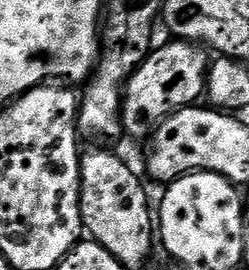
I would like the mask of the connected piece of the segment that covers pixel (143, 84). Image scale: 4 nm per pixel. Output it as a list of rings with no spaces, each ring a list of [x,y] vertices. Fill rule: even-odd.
[[[180,38],[174,39],[172,42],[174,44],[165,44],[162,48],[160,46],[154,47],[147,59],[134,70],[123,89],[121,126],[126,137],[128,135],[148,137],[153,129],[170,113],[178,112],[180,108],[196,105],[200,101],[197,99],[202,99],[205,96],[205,78],[209,74],[211,63],[210,57],[205,57],[207,55],[206,49]]]

